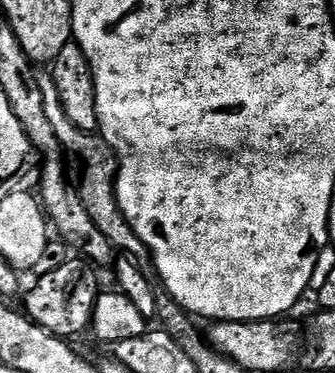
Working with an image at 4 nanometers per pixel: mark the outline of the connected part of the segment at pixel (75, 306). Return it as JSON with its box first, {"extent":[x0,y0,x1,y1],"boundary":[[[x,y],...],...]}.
{"extent":[24,259,100,339],"boundary":[[[82,259],[66,261],[50,269],[30,289],[24,312],[31,321],[63,339],[74,339],[77,333],[91,328],[96,299],[100,292],[95,266]]]}

